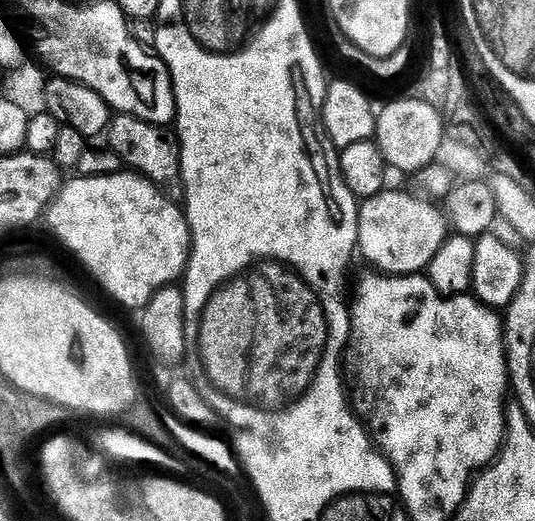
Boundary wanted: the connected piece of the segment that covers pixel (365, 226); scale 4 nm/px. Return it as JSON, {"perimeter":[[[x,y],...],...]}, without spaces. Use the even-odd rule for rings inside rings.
{"perimeter":[[[383,191],[361,202],[358,211],[358,249],[375,270],[391,275],[418,275],[429,270],[432,259],[448,238],[448,217],[422,197]]]}

